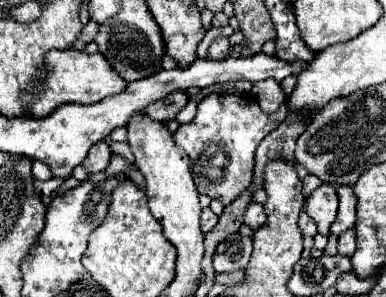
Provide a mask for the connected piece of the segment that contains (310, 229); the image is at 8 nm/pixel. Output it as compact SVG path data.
M301 212L301 216L299 216L299 228L301 228L303 236L315 236L315 234L317 234L315 222L313 222L305 212Z

